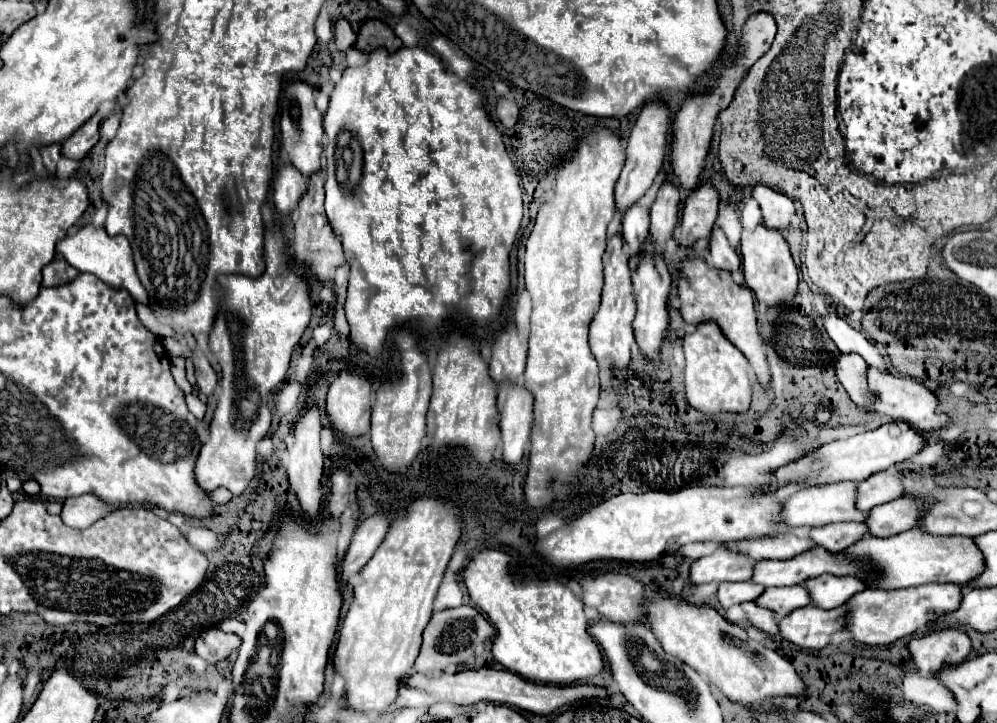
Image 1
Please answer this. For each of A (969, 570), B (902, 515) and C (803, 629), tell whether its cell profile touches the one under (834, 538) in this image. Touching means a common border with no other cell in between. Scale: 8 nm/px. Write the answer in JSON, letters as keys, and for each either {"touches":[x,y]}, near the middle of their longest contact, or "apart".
{"A":{"touches":[852,543]},"B":{"touches":[865,528]},"C":"apart"}

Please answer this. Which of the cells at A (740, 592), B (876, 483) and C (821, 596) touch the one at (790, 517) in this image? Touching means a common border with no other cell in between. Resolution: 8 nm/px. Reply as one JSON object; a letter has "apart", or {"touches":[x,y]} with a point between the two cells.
{"A":"apart","B":{"touches":[854,501]},"C":"apart"}

